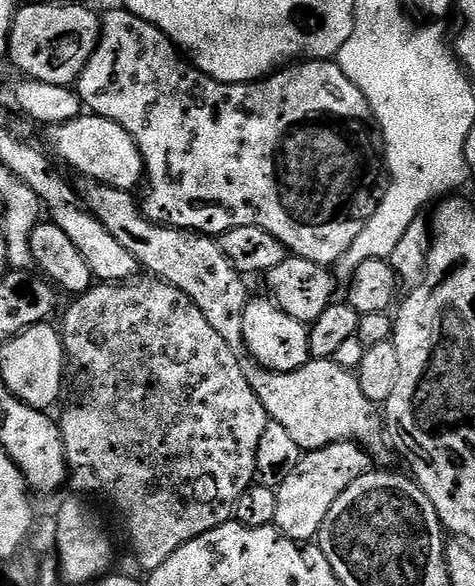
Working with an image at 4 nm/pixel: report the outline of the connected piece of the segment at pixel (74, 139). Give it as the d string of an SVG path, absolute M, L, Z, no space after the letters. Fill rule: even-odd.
M80 115L72 121L50 126L49 133L50 152L69 168L76 169L81 176L95 181L91 183L98 183L108 189L119 189L122 193L131 193L138 185L140 188L144 184L143 156L133 135L129 135L121 123L113 123L113 119L94 115Z

